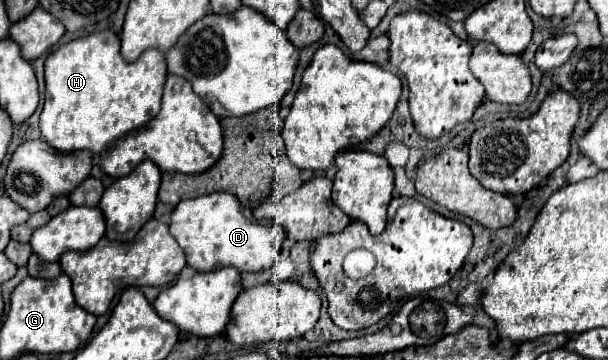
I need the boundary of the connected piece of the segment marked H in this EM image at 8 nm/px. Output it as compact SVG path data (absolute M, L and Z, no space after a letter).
M103 30L69 44L59 46L45 60L45 84L47 98L41 112L41 136L49 142L51 148L59 152L77 152L89 150L93 154L101 154L109 144L123 138L127 132L141 128L161 110L163 84L167 78L167 62L161 52L145 52L141 60L133 64L125 64L119 54L119 38L111 30Z

